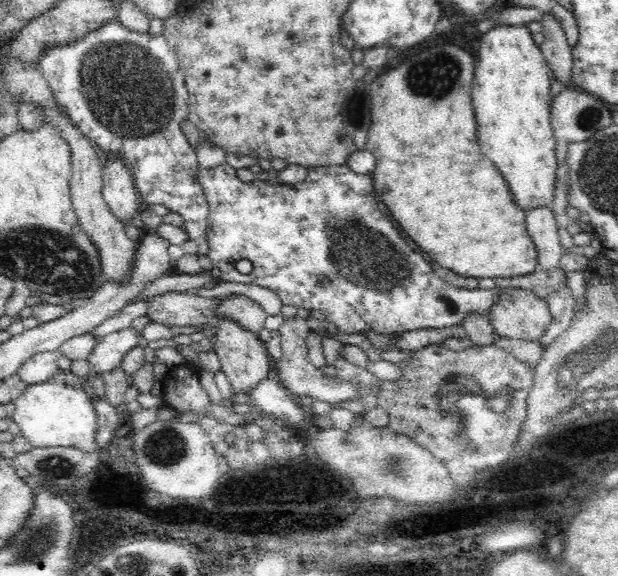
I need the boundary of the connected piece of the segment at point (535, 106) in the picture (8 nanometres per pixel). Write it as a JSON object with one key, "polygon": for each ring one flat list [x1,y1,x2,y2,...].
{"polygon":[[500,25,484,33,476,54,471,97,480,150,496,164,518,208,552,206,556,190,556,140,551,130,551,70,528,27]]}

